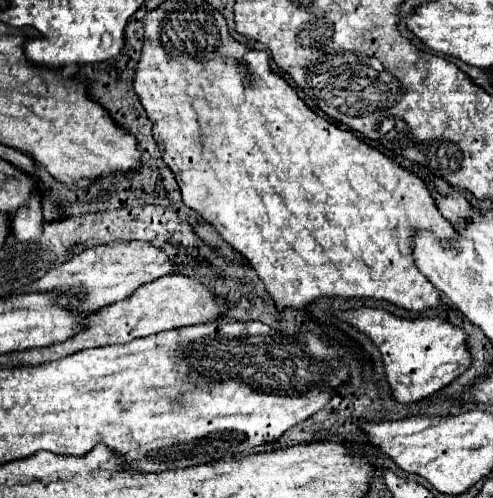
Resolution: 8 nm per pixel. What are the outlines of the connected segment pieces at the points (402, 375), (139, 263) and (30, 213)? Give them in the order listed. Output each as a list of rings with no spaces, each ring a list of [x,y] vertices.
[[[359,307],[345,311],[341,321],[349,323],[375,343],[383,359],[385,379],[397,403],[413,403],[437,393],[467,371],[473,361],[467,347],[467,333],[439,317],[401,319],[385,309]]]
[[[115,241],[109,245],[85,249],[83,253],[75,255],[71,261],[49,271],[43,279],[31,283],[27,287],[27,291],[53,291],[53,289],[61,289],[61,287],[85,287],[87,297],[83,301],[79,301],[79,299],[69,301],[67,297],[59,297],[59,303],[63,307],[71,307],[79,313],[85,313],[85,311],[91,313],[91,311],[99,311],[111,303],[131,297],[131,293],[135,293],[137,287],[151,283],[163,275],[171,275],[171,273],[175,273],[175,269],[177,269],[175,261],[169,259],[167,253],[163,253],[161,249],[153,247],[147,241]]]
[[[31,197],[27,207],[21,207],[11,223],[13,235],[19,241],[35,241],[43,231],[43,215],[41,215],[41,199]]]

